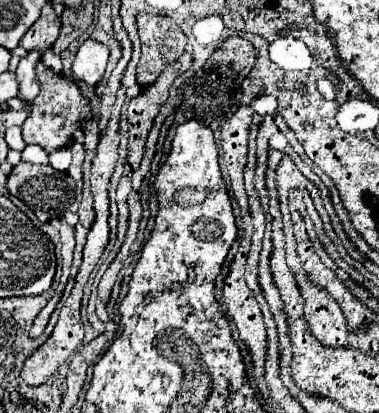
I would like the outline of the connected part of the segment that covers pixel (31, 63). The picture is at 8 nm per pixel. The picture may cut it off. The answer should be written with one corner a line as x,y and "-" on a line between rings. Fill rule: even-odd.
33,49
29,51
17,65
17,79
19,79
19,99
33,103
33,99
39,93
39,79
35,73
37,63
41,61
41,51

